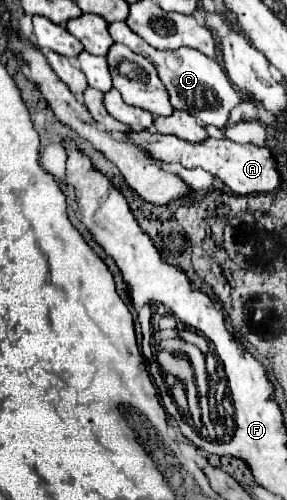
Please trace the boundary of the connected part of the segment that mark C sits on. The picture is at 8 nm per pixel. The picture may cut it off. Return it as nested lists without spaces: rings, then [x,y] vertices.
[[[123,21],[109,23],[109,33],[117,43],[127,45],[135,53],[147,57],[157,67],[159,77],[161,77],[163,85],[167,85],[171,105],[175,109],[183,109],[183,111],[191,113],[203,125],[213,125],[213,127],[225,127],[227,125],[229,113],[231,113],[231,109],[235,109],[241,103],[241,97],[233,89],[233,85],[227,79],[223,67],[215,59],[209,59],[207,55],[203,55],[203,53],[199,53],[191,47],[181,47],[181,49],[175,49],[175,51],[153,49],[147,41],[139,39]]]

